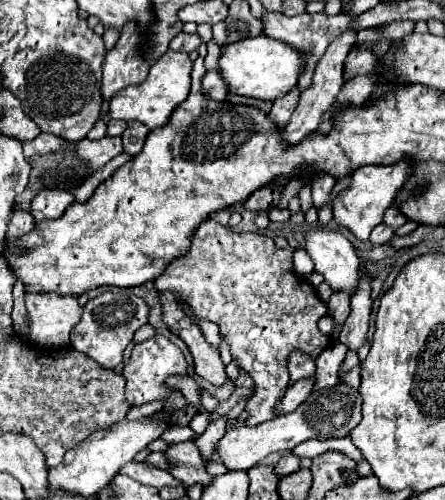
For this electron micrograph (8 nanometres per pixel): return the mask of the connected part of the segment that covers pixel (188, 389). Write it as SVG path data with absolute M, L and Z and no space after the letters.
M170 377L170 379L166 381L166 385L168 385L168 387L174 387L174 385L176 385L176 389L184 393L188 405L192 405L198 413L204 411L204 409L202 409L202 403L200 403L200 387L198 387L198 383L196 383L192 377Z

